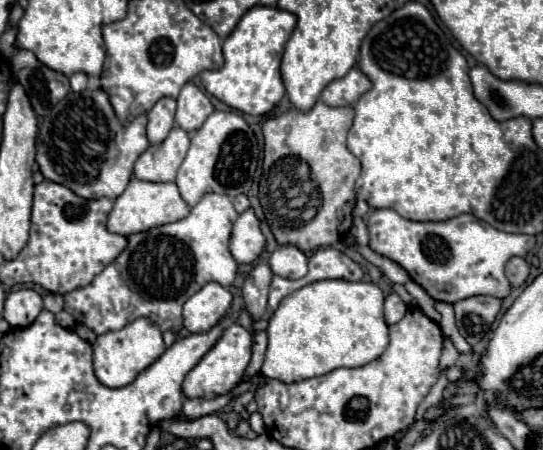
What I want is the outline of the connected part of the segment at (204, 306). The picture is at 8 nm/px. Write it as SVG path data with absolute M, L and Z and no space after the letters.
M208 283L184 305L184 327L190 333L206 333L218 325L232 305L232 293L218 285Z

